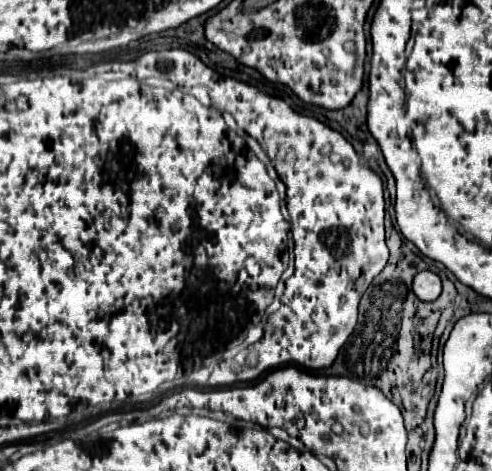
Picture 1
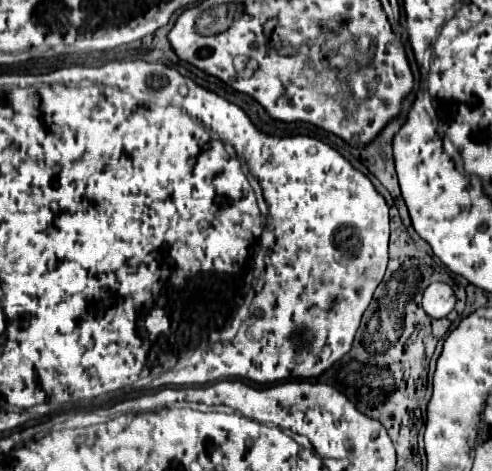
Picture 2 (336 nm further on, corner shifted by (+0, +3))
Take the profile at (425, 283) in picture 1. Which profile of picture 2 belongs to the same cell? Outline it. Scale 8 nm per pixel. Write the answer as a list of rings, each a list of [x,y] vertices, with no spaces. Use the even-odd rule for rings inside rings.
[[[436,282],[436,284],[430,284],[424,292],[422,306],[430,318],[438,320],[438,318],[448,316],[454,310],[454,304],[456,304],[456,296],[448,284]]]

